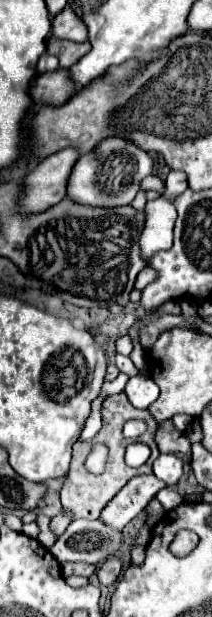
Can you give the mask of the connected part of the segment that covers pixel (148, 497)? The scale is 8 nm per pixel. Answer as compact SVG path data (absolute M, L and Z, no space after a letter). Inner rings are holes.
M153 474L147 476L135 476L131 478L115 496L113 500L103 508L101 520L117 530L123 530L127 522L131 522L145 506L153 500L153 496L163 488L165 484L153 478Z

